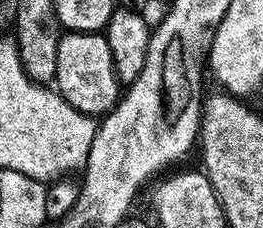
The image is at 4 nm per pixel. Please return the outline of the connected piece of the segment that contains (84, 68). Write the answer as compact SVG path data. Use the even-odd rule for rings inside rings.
M64 33L61 46L57 48L57 76L54 85L57 92L70 106L75 106L77 112L88 114L90 118L99 120L111 113L119 105L121 83L115 67L115 53L111 51L111 38L106 33L101 34L72 34ZM107 94L107 102L99 102Z

